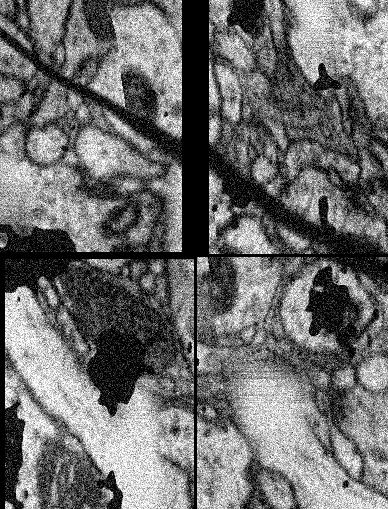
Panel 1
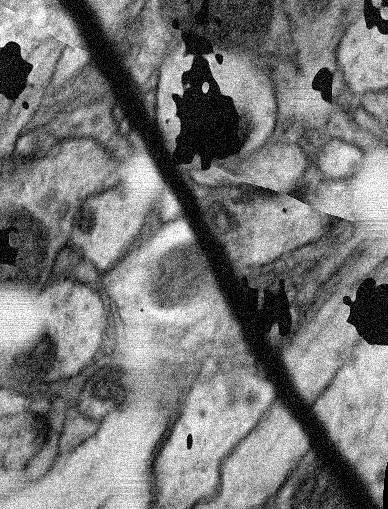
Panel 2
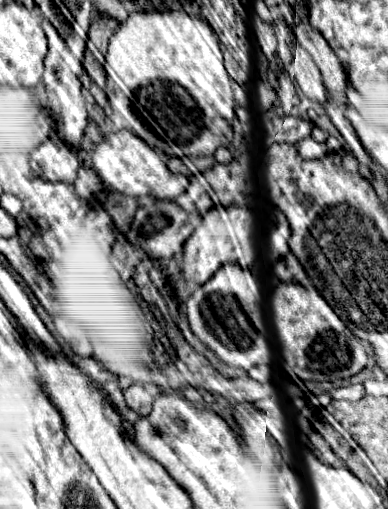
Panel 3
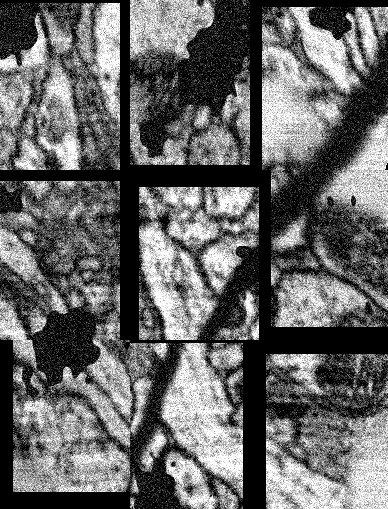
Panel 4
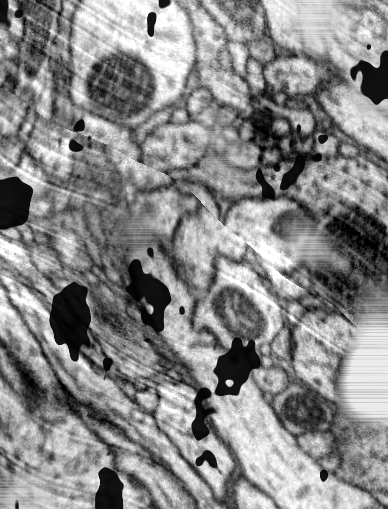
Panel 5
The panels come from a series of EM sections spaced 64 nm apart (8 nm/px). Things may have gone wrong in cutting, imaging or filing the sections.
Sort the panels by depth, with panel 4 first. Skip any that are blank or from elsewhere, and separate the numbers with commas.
4, 5, 3, 2, 1

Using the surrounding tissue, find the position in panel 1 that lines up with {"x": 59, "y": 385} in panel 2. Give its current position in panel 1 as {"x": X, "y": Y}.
{"x": 325, "y": 359}

